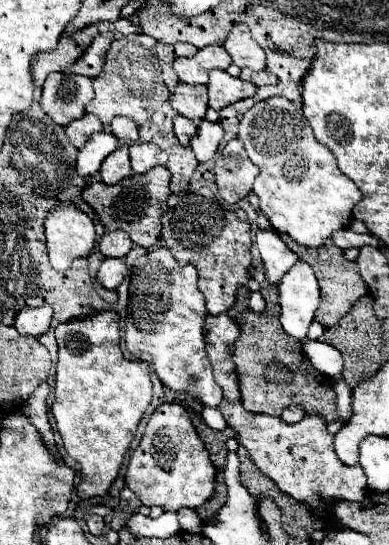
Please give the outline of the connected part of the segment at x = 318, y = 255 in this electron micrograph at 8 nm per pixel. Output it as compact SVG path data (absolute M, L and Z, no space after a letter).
M281 234L281 240L299 256L299 260L307 262L313 268L313 272L315 272L315 276L319 280L319 290L321 290L321 304L319 304L319 308L315 312L315 320L321 322L325 328L333 328L351 310L353 302L357 302L361 296L367 294L367 284L359 274L357 262L343 258L345 250L337 248L333 244L333 240L327 240L321 248L301 248L299 244L295 244L285 234Z

